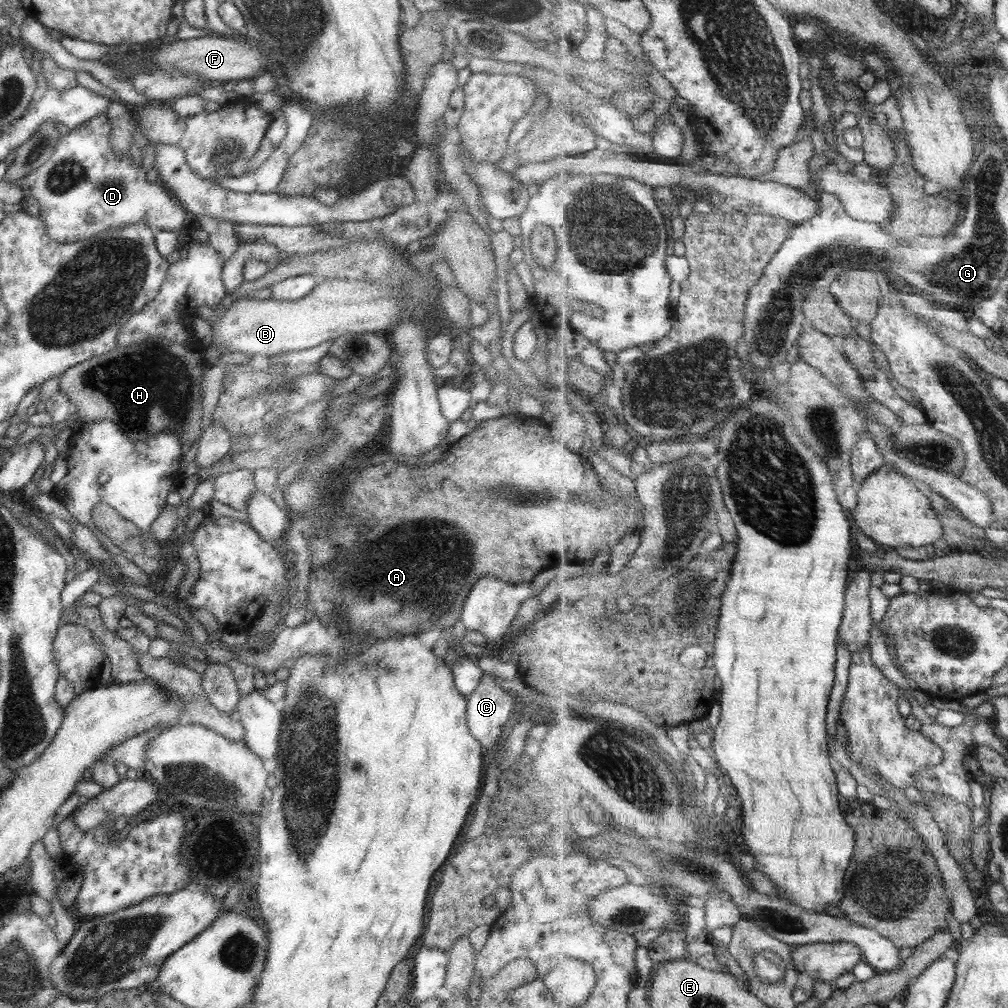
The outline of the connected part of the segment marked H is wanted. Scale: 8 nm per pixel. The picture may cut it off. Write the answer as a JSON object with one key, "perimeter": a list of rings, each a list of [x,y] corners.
{"perimeter":[[[151,337],[151,339],[147,339],[145,341],[139,342],[139,344],[128,345],[127,347],[117,347],[109,350],[107,353],[104,353],[100,356],[93,356],[89,358],[89,360],[85,360],[80,364],[75,364],[75,366],[71,366],[71,368],[67,368],[65,373],[62,373],[58,378],[58,386],[57,390],[61,391],[67,399],[69,399],[70,403],[75,407],[76,414],[78,414],[78,418],[83,423],[98,421],[98,420],[110,420],[113,424],[115,424],[115,430],[117,434],[125,436],[127,438],[127,442],[131,441],[141,441],[143,439],[149,438],[149,436],[154,435],[159,431],[173,431],[179,439],[180,447],[182,450],[182,454],[185,454],[187,450],[189,450],[189,446],[191,444],[195,444],[198,440],[198,436],[200,435],[201,429],[201,399],[202,394],[200,390],[200,385],[198,384],[198,378],[201,376],[201,366],[199,362],[200,356],[189,353],[187,350],[183,349],[182,345],[173,344],[171,341],[167,341],[167,339],[163,339],[162,337]]]}

